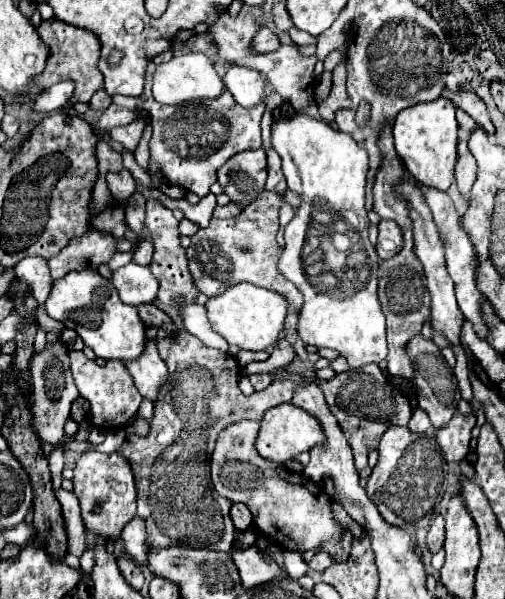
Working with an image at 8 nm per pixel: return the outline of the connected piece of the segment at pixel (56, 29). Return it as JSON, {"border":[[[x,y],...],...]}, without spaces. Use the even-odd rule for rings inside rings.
{"border":[[[50,19],[50,21],[42,21],[38,27],[38,35],[40,39],[48,45],[50,55],[44,67],[44,73],[36,75],[34,85],[40,89],[48,89],[60,81],[72,81],[74,83],[74,95],[72,99],[66,103],[64,109],[70,109],[74,103],[82,101],[88,103],[92,99],[92,95],[104,87],[104,77],[98,69],[98,59],[100,59],[100,39],[82,27],[72,27],[60,19]]]}

